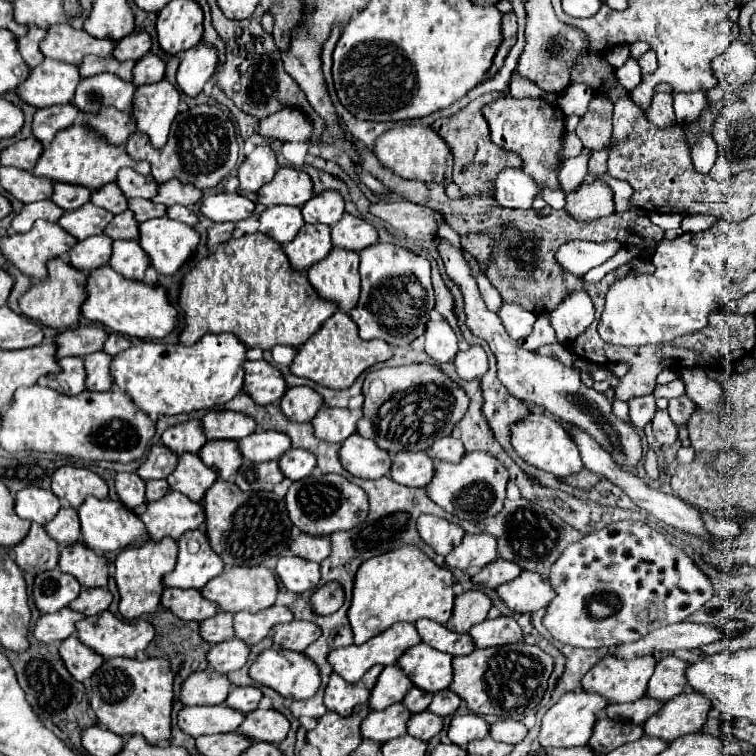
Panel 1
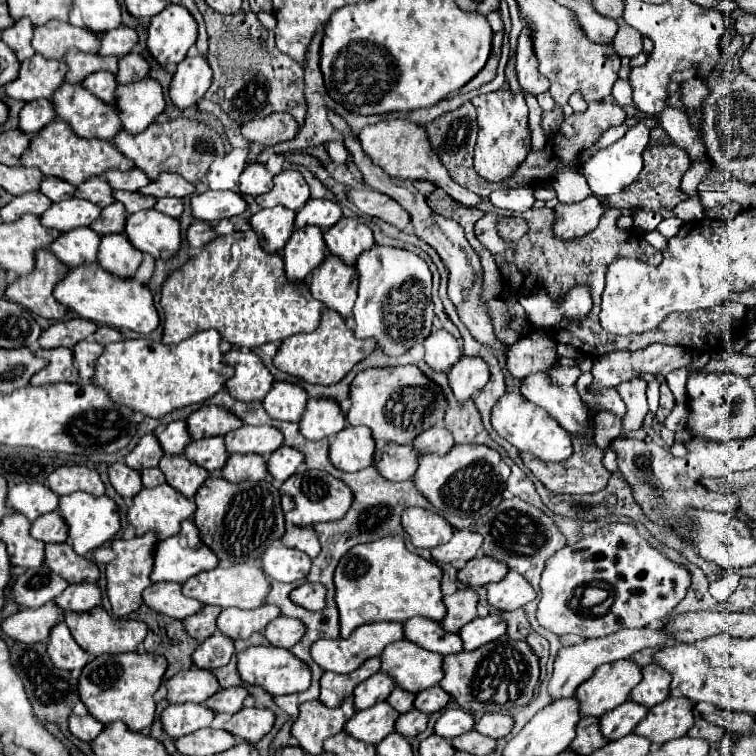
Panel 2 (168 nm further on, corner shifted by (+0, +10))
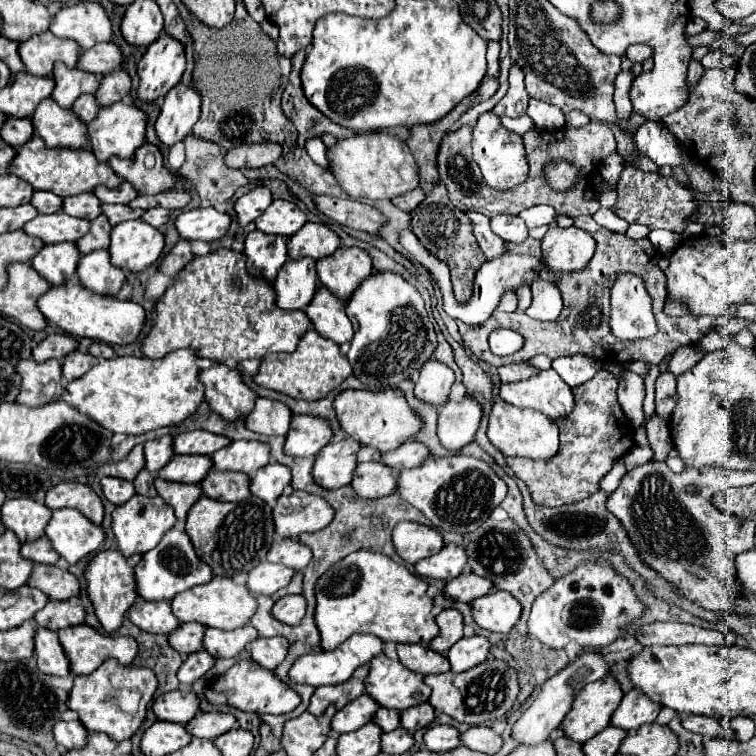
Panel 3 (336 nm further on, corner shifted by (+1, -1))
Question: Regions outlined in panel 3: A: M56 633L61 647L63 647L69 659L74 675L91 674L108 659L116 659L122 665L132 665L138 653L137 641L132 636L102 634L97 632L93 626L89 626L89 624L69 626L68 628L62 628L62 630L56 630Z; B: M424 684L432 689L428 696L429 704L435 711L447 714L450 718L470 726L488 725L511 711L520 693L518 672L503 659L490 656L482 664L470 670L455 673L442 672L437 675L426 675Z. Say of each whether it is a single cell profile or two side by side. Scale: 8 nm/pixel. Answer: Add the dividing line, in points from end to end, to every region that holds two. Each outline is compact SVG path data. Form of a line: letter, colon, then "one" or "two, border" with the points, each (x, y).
A: one
B: one

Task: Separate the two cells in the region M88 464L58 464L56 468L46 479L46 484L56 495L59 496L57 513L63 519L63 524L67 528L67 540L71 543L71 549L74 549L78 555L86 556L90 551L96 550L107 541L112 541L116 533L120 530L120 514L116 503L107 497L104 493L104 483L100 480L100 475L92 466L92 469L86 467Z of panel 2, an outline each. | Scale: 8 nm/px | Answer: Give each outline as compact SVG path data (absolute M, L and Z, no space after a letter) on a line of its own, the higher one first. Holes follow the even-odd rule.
M58 464L54 471L48 475L46 484L58 496L69 495L74 492L82 491L89 493L93 497L101 497L101 495L105 494L104 483L100 480L100 475L95 470L95 467L92 466L92 469L88 469L88 467L86 467L87 465L88 464Z
M78 491L59 496L57 513L66 525L67 540L71 543L71 549L78 555L86 556L88 552L96 550L107 541L112 541L120 530L121 520L118 510L116 503L106 494L93 497L89 493Z

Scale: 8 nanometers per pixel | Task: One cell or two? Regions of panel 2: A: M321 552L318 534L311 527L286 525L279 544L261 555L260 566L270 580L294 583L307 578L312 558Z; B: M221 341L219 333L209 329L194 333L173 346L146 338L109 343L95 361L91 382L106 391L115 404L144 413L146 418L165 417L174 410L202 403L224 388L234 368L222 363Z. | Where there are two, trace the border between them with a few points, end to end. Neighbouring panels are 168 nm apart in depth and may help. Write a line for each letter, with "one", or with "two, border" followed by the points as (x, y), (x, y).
A: two, border (278, 544), (303, 551), (311, 558)
B: one

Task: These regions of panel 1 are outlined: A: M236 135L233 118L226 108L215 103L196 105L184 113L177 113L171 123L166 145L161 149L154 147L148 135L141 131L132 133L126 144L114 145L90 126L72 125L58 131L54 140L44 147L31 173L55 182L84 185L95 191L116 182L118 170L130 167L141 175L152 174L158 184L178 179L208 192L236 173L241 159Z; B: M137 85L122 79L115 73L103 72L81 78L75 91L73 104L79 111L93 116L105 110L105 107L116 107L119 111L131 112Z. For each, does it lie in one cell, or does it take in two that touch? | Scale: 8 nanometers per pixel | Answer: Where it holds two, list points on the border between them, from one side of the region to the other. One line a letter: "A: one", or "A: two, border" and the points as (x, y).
A: two, border (125, 144), (124, 148), (131, 156), (137, 159), (145, 159), (149, 163), (151, 173)
B: one

